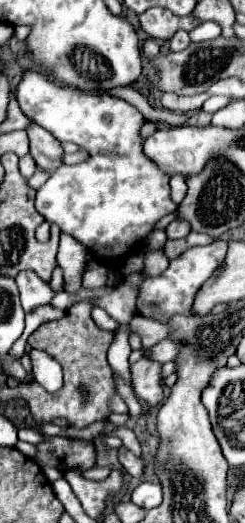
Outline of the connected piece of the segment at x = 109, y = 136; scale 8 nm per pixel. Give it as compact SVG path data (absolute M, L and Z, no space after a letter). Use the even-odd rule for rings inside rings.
M26 71L22 77L22 83L18 85L16 99L20 101L22 113L50 131L60 141L72 141L80 149L88 151L90 157L84 163L60 167L50 175L50 179L36 191L36 211L44 215L44 219L50 225L58 225L62 233L72 235L78 239L88 251L94 253L94 257L106 265L118 265L122 255L134 249L136 243L140 243L154 227L156 221L160 221L164 215L176 211L176 203L170 201L170 187L166 175L154 167L142 155L142 139L138 137L138 131L144 123L142 113L126 103L124 99L110 97L110 95L82 95L80 91L70 91L70 87L58 87L58 83L50 81L46 75Z

